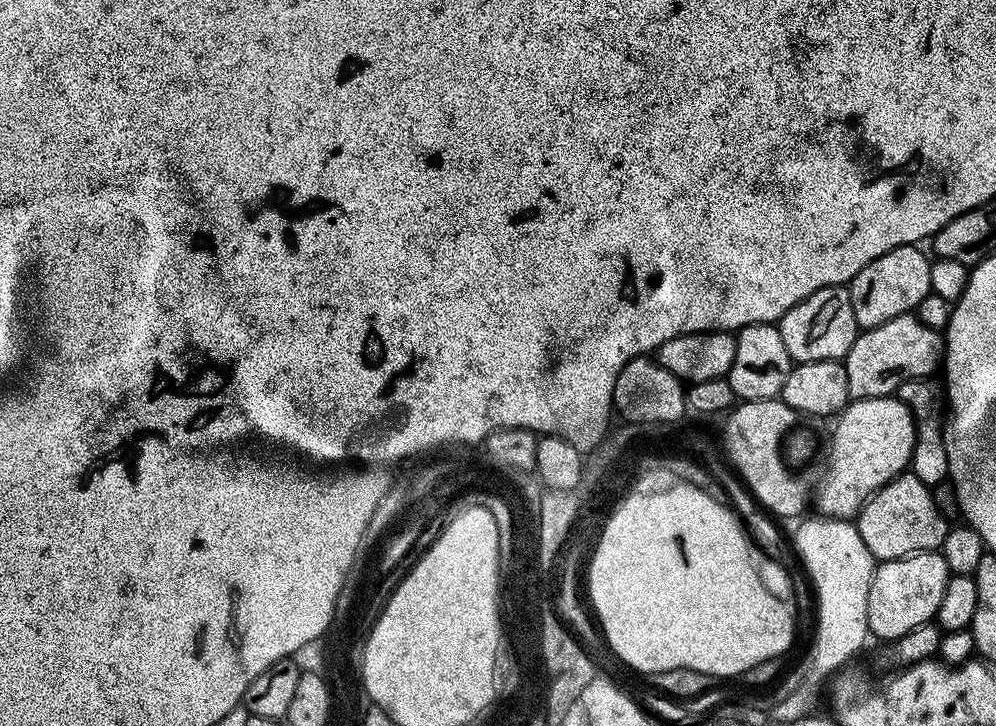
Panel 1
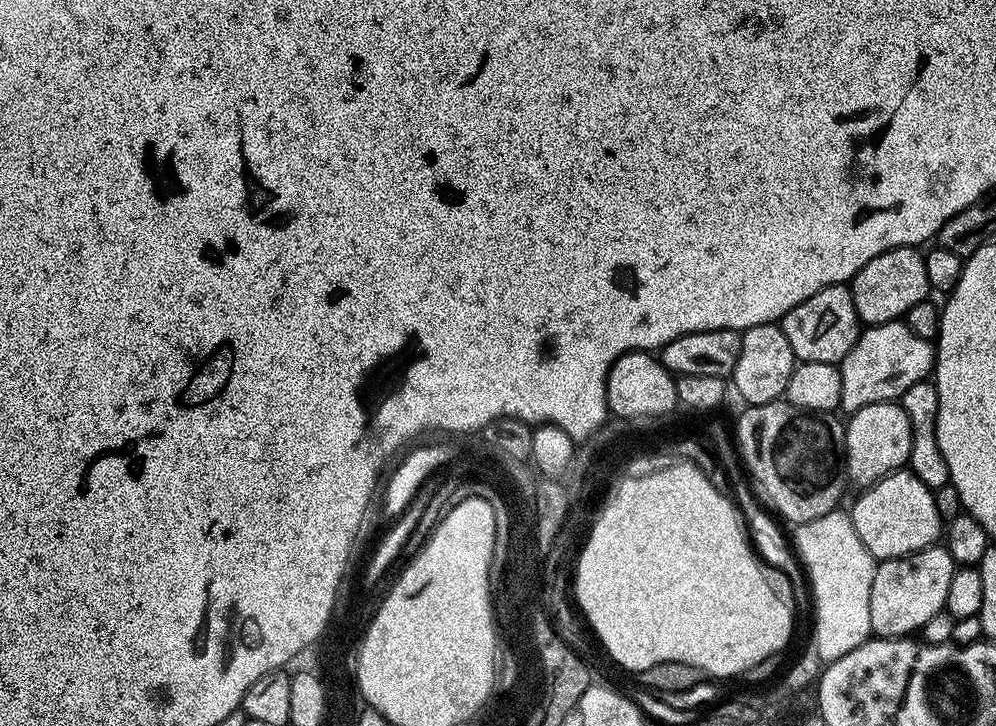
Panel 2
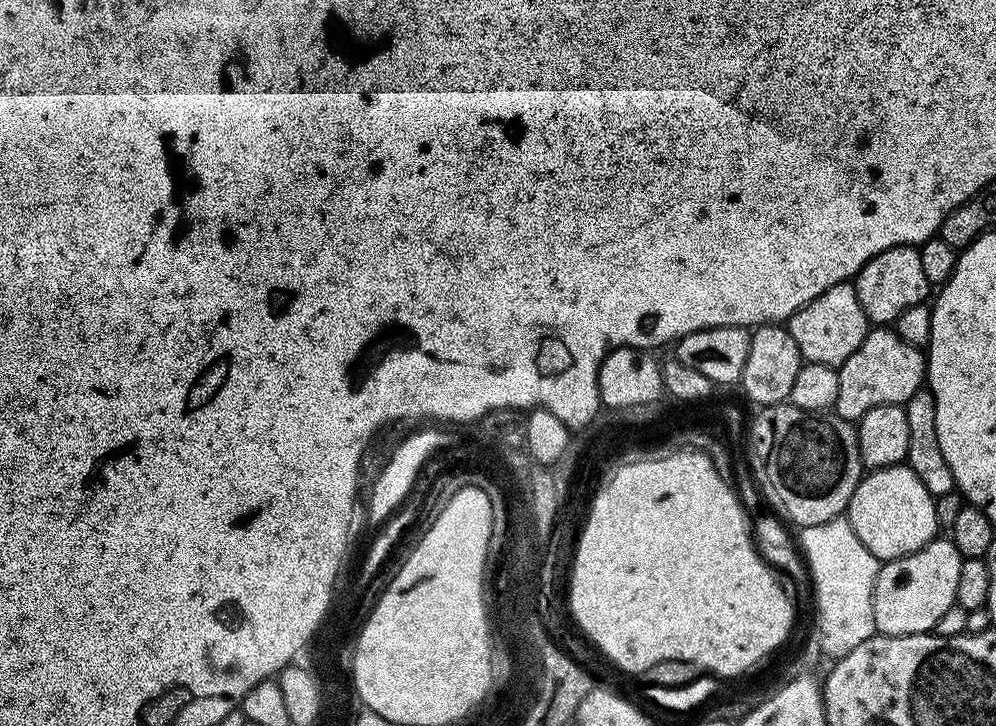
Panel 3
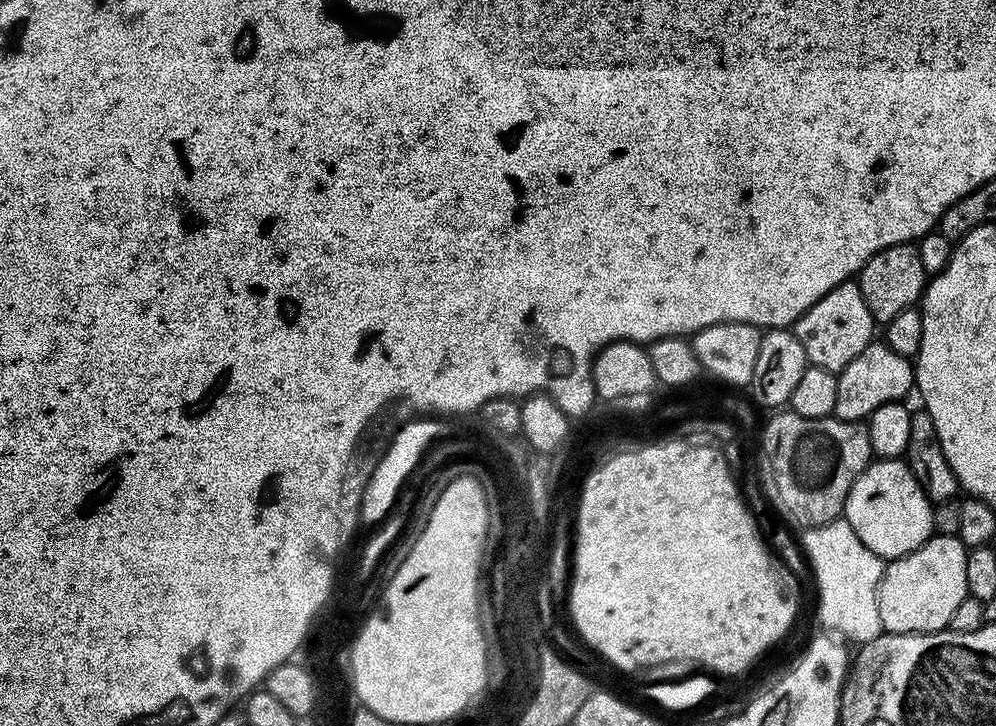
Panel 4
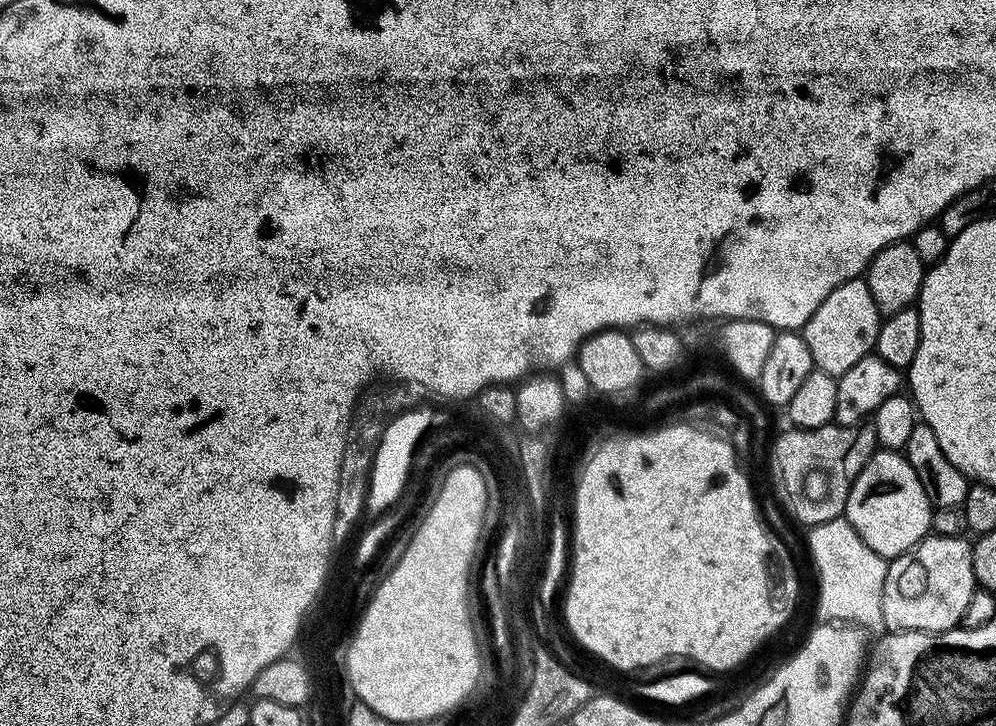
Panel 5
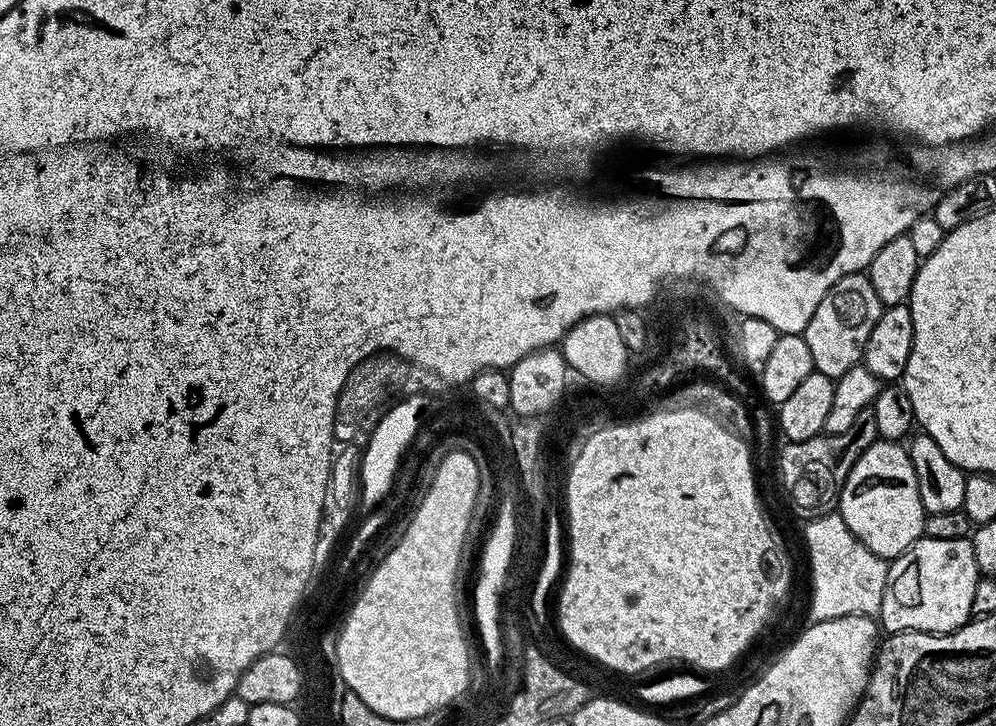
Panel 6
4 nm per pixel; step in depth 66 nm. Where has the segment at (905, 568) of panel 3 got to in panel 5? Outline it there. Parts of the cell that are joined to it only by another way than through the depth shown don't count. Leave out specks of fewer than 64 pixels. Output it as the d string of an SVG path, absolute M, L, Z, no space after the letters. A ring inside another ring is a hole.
M929 535L915 548L895 557L883 583L882 610L889 631L947 632L962 621L976 583L971 569L972 543L965 537Z

